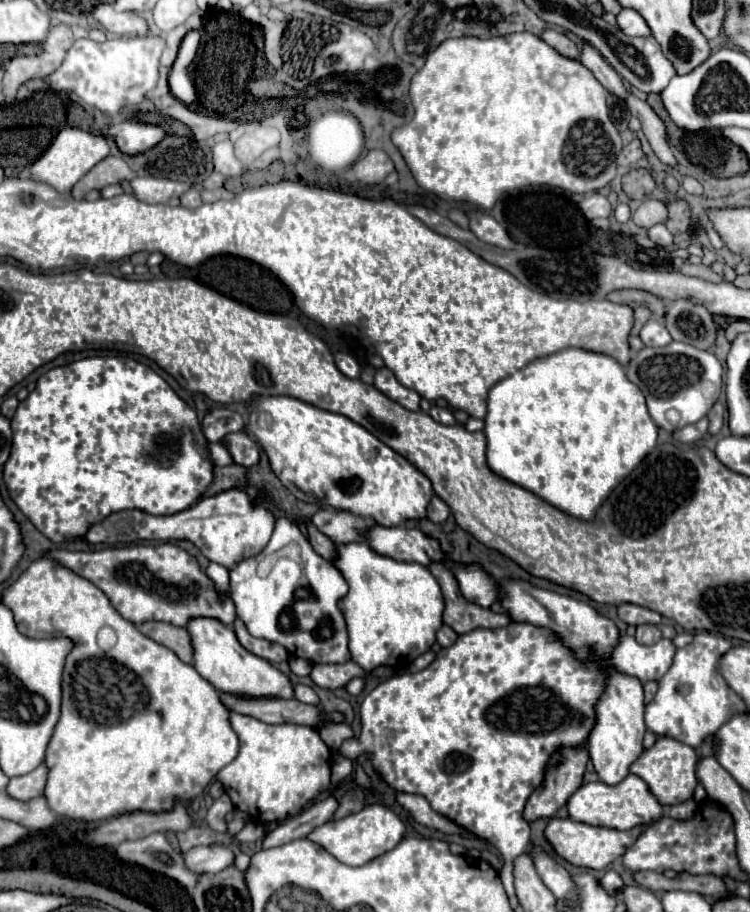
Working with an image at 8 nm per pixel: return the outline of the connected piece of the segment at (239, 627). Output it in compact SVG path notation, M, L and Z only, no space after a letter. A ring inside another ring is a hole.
M235 619L235 633L237 633L239 643L247 651L251 651L251 653L255 653L255 655L259 655L259 657L263 657L263 659L267 659L271 663L279 663L279 661L287 661L289 659L289 653L287 653L285 647L281 647L277 643L271 643L271 641L265 641L265 639L253 637L247 631L247 627L245 627L245 623L241 619Z

